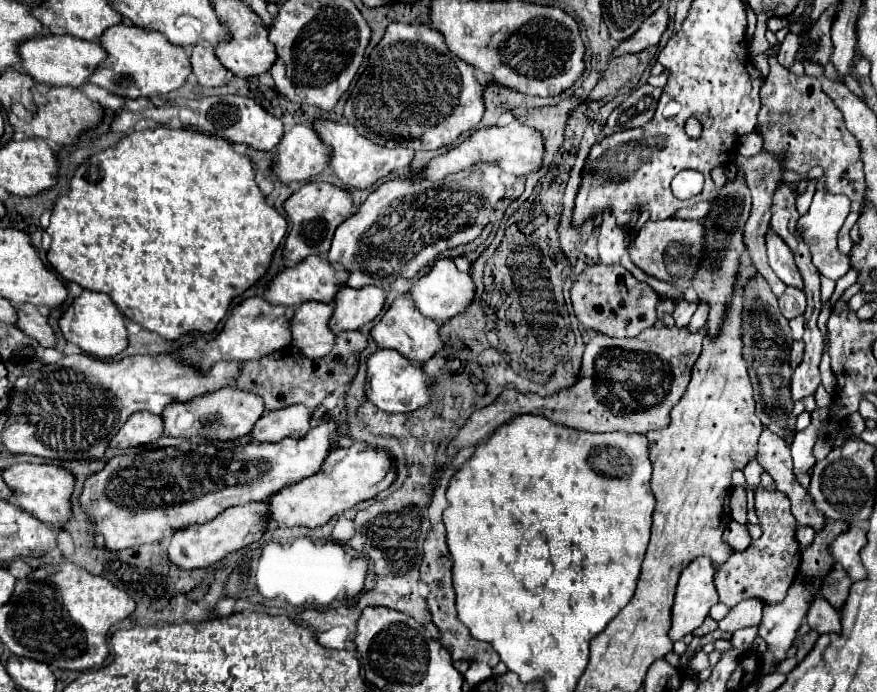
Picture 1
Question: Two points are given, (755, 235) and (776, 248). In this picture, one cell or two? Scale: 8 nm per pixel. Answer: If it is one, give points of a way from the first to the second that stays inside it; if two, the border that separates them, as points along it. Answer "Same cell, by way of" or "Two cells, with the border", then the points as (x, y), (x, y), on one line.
Two cells, with the border (770, 225), (768, 225), (765, 234), (766, 253), (768, 256), (769, 266), (771, 266), (773, 272), (775, 272), (776, 277), (779, 277), (788, 287)

